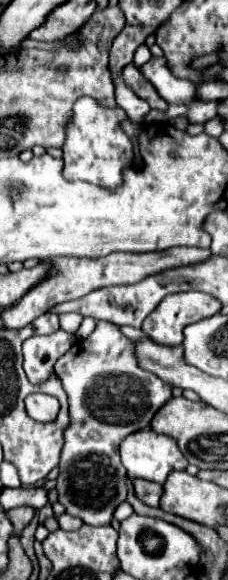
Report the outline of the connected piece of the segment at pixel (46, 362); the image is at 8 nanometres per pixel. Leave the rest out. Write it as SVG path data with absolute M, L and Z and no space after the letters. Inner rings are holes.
M62 330L48 336L32 336L24 342L24 372L32 384L44 382L56 360L66 354L76 342L74 334L66 334Z

